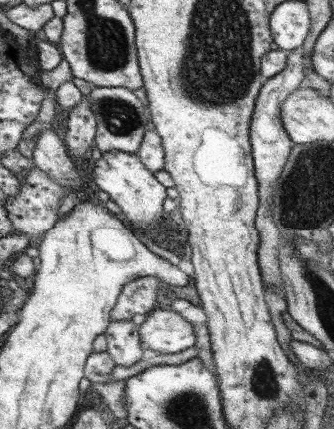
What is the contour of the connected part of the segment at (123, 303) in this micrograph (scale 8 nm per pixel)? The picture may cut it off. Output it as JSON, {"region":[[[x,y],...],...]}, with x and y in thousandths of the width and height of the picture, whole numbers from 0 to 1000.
{"region":[[[434,643],[389,657],[332,725],[332,748],[389,746],[407,730],[443,732],[443,725],[467,716],[479,664],[485,655],[461,643]]]}

